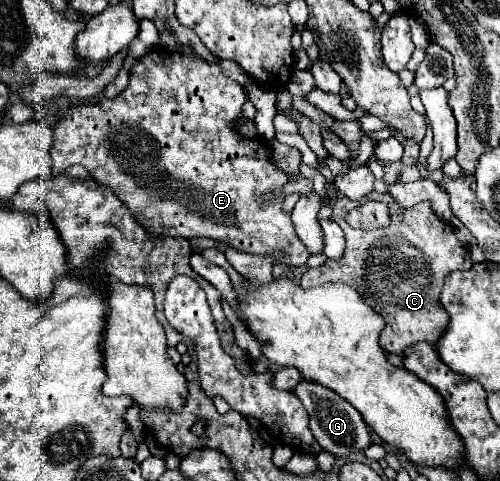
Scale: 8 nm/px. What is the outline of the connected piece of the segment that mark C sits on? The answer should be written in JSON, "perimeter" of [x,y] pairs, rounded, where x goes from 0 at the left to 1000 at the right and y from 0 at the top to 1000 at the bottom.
{"perimeter":[[[658,378],[650,383],[658,403],[658,428],[666,432],[662,457],[674,462],[690,482],[690,524],[682,536],[654,536],[650,549],[614,561],[602,574],[606,599],[630,599],[658,586],[690,586],[702,590],[718,615],[742,636],[742,644],[758,649],[770,665],[770,682],[758,694],[758,719],[786,736],[806,736],[806,723],[854,707],[870,715],[878,690],[894,678],[894,649],[878,628],[878,607],[886,599],[886,582],[894,565],[906,561],[938,561],[946,553],[938,520],[914,499],[902,466],[882,457],[858,420],[838,420],[826,432],[802,432],[790,412],[774,399],[742,399],[730,407],[734,416],[762,416],[782,432],[782,466],[750,478],[702,474],[690,462],[698,437],[718,428],[718,416],[698,416],[678,395],[670,395]]]}

